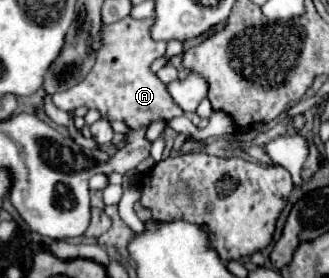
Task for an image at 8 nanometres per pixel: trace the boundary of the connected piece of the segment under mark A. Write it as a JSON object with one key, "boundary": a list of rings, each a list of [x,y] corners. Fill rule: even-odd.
{"boundary":[[[125,16],[115,24],[105,26],[105,50],[99,50],[97,62],[91,72],[73,88],[51,96],[53,104],[65,112],[73,112],[79,106],[97,108],[107,120],[123,120],[129,126],[149,126],[155,120],[169,120],[181,116],[183,110],[173,102],[167,86],[151,72],[151,64],[165,54],[167,42],[155,42],[151,38],[151,26],[155,18],[137,20]]]}

